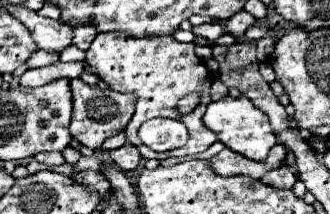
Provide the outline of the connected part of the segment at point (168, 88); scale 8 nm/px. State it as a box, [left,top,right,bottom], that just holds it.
[87,32,217,156]

